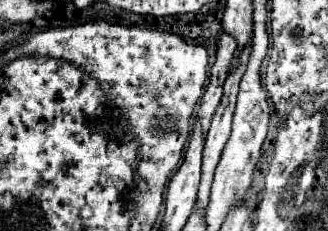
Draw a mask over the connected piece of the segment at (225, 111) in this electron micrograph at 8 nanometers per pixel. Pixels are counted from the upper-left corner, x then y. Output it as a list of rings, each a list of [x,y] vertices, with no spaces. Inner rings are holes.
[[[250,43],[242,51],[240,57],[240,67],[232,71],[224,83],[224,97],[218,105],[218,111],[212,117],[210,131],[206,135],[206,145],[204,145],[204,157],[202,157],[202,181],[200,181],[200,191],[198,191],[198,213],[202,215],[208,205],[208,195],[210,195],[210,185],[214,177],[214,169],[220,161],[222,149],[230,137],[230,125],[232,125],[232,113],[238,97],[238,85],[242,79],[242,71],[246,69],[246,57],[250,51]]]

